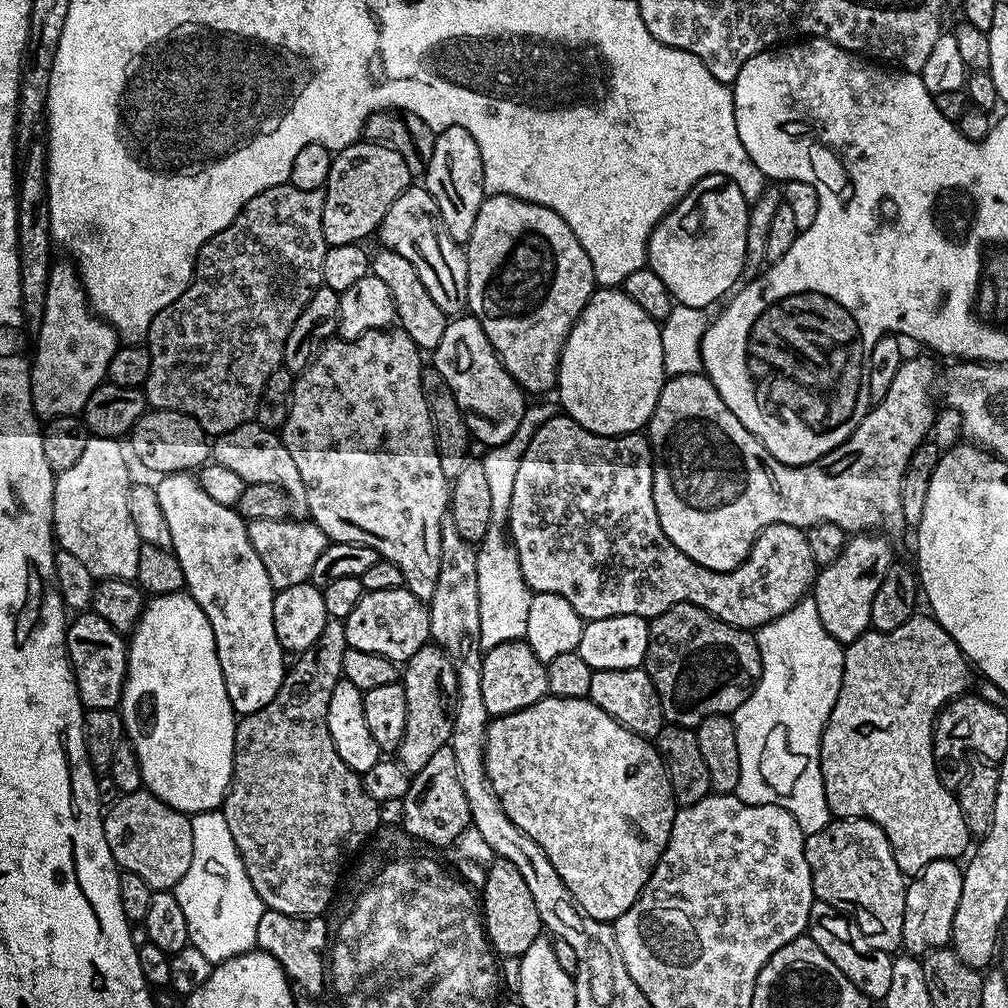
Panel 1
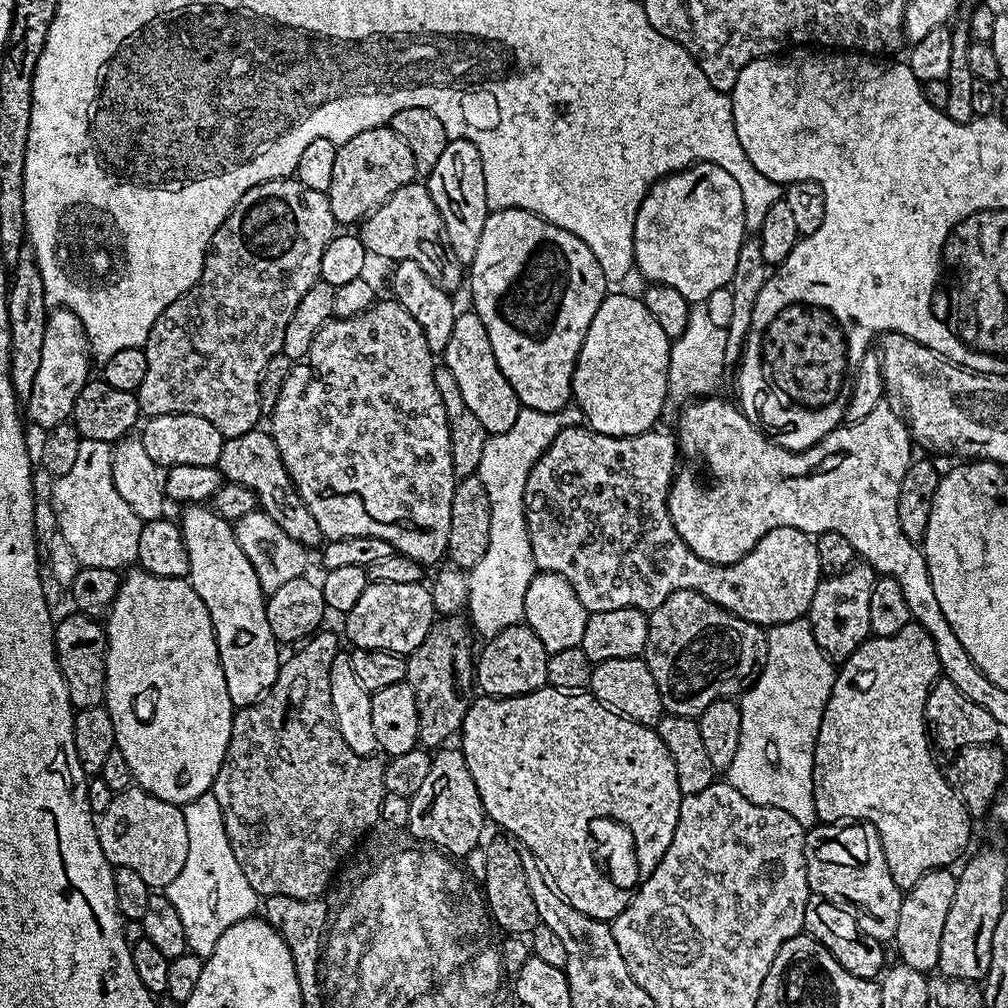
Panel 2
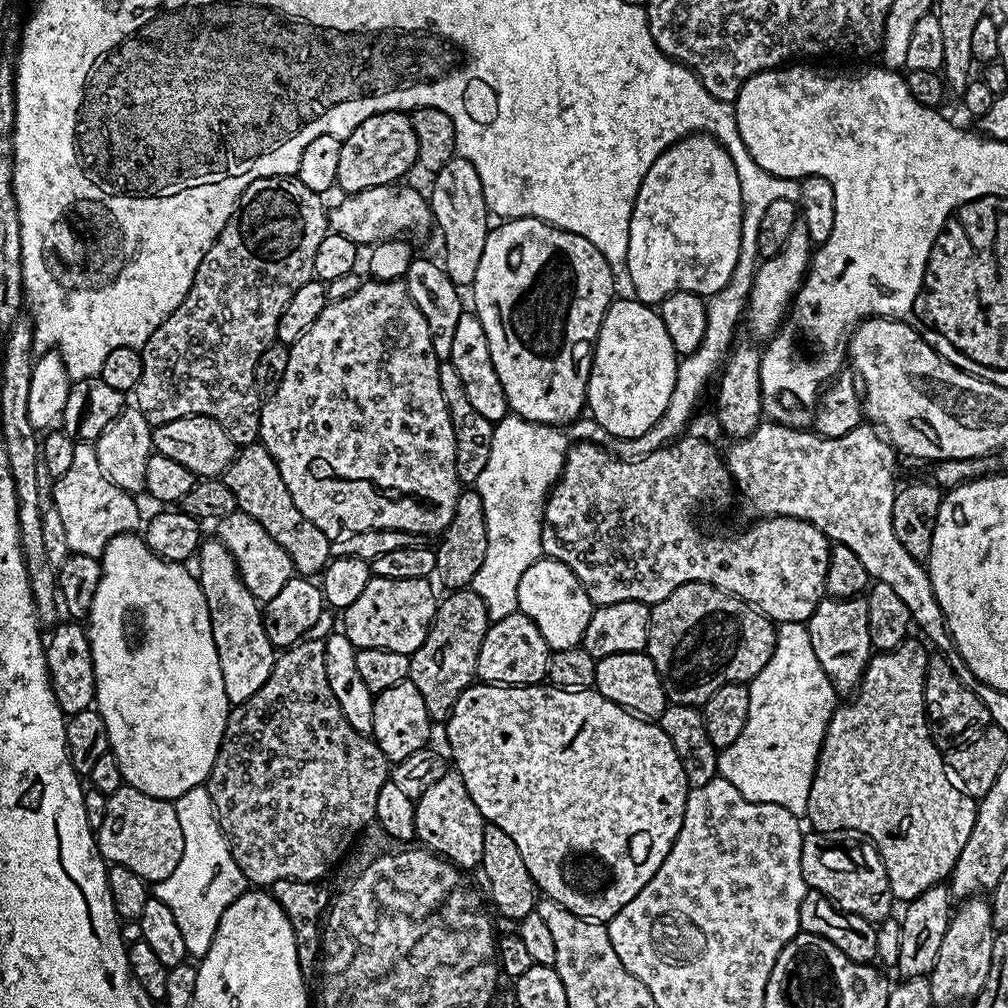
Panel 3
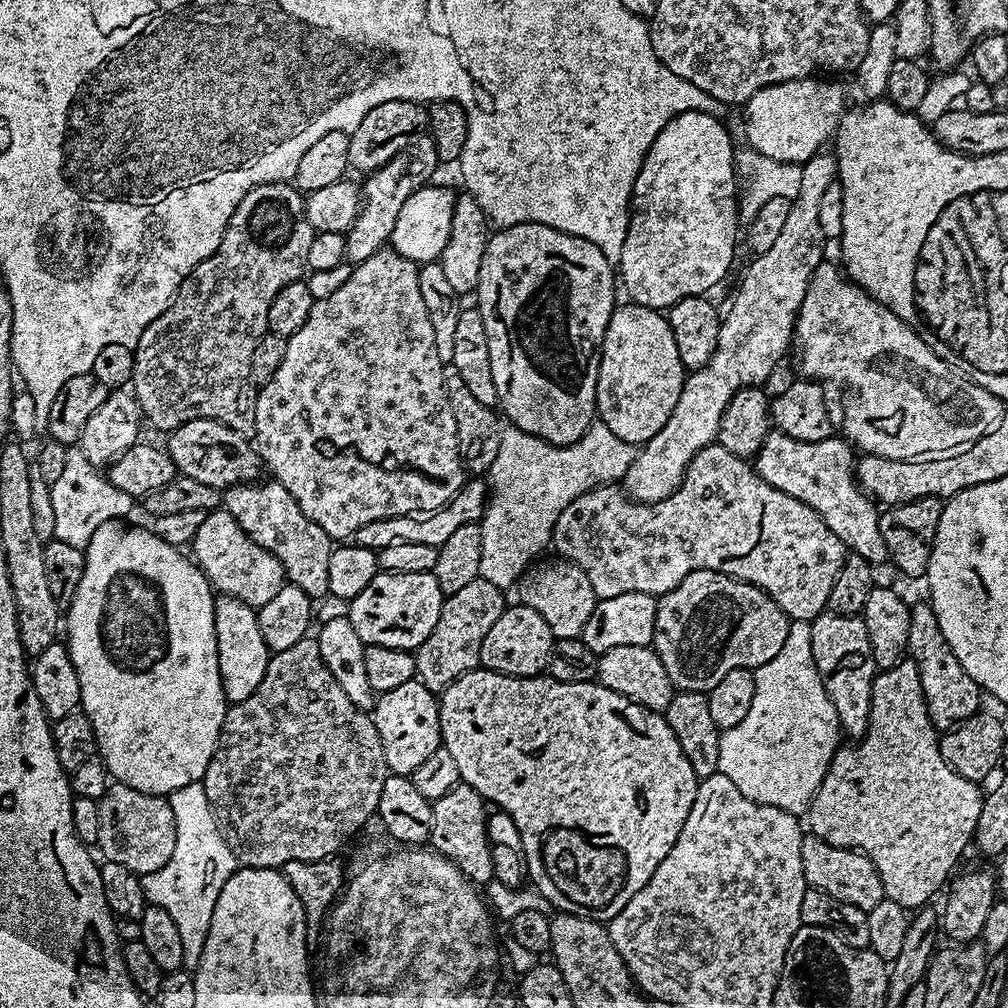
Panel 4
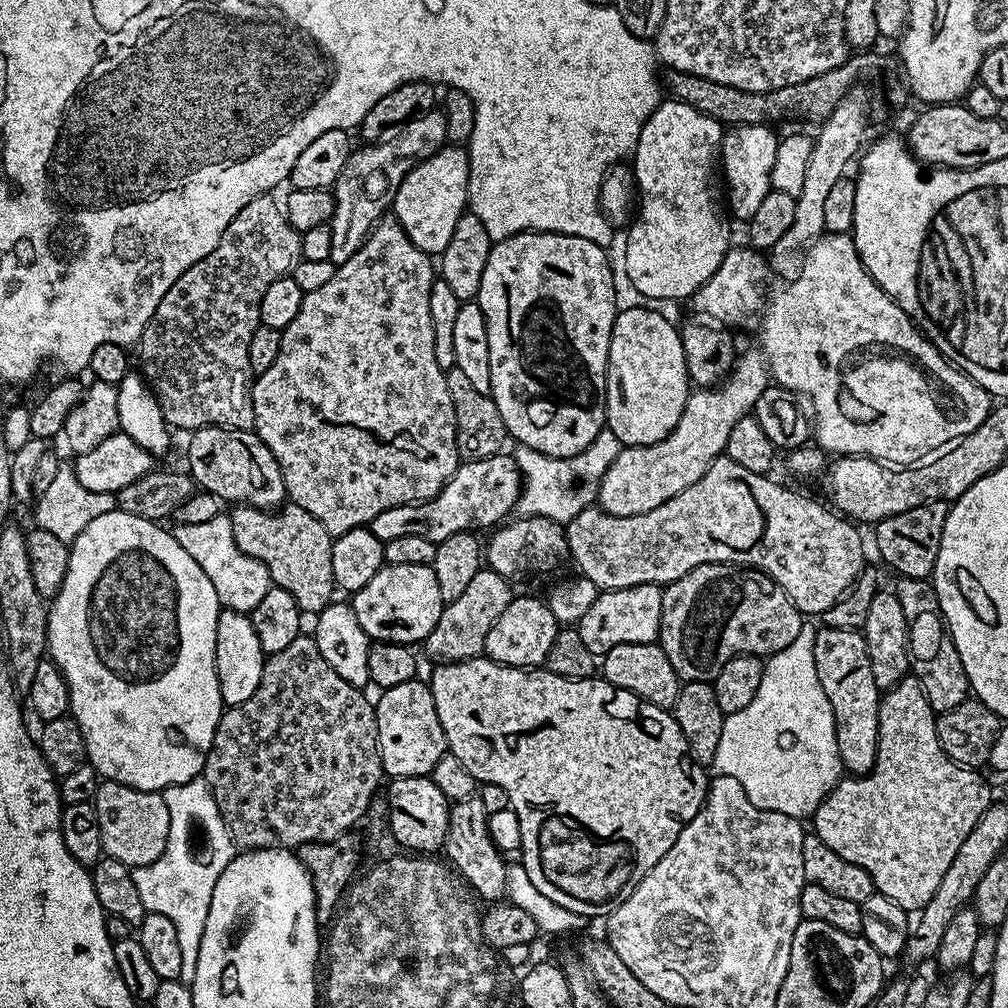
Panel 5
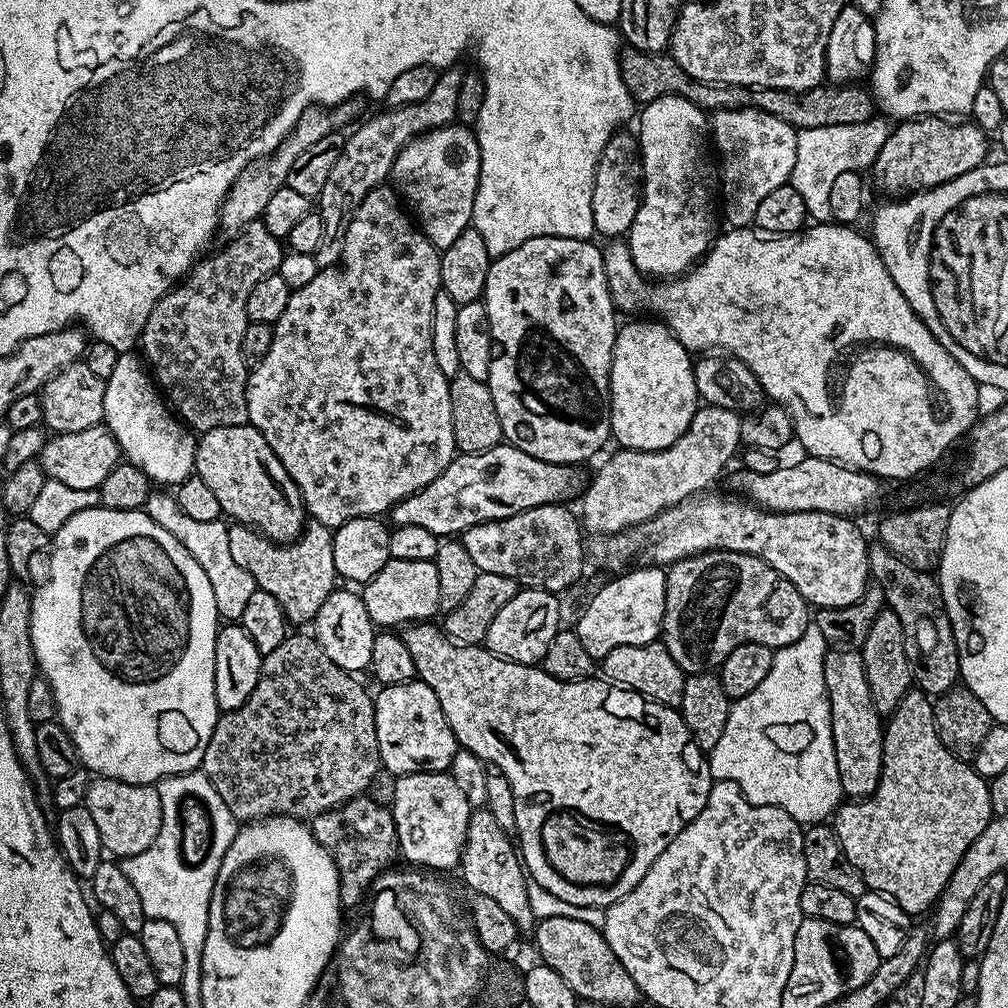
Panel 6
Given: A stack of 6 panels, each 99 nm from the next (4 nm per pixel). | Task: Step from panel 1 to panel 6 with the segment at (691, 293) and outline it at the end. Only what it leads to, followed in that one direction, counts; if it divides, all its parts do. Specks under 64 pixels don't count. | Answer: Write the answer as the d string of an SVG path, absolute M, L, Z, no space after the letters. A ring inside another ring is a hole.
M663 96L662 98L654 98L654 102L643 105L638 112L638 120L640 116L640 132L638 131L638 139L640 141L640 157L644 163L644 191L640 194L640 205L638 206L638 214L634 214L634 222L630 226L630 230L626 234L626 243L634 266L639 272L644 273L649 278L675 278L684 275L697 262L704 259L707 251L712 246L713 240L718 235L716 229L716 216L718 220L718 208L712 205L712 192L714 196L714 164L708 161L708 152L710 156L710 120L706 115L705 109L694 106L694 102L690 102L681 96Z

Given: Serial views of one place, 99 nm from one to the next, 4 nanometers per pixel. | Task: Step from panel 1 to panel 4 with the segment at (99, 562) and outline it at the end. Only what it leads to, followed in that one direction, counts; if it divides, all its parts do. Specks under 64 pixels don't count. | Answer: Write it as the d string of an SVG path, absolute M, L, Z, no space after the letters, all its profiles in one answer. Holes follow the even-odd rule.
M78 446L66 447L66 467L62 469L58 482L51 486L55 539L66 542L69 546L87 548L98 526L108 520L124 520L132 512L134 498L126 494L126 490L118 490L118 486L108 481L107 475L92 464Z

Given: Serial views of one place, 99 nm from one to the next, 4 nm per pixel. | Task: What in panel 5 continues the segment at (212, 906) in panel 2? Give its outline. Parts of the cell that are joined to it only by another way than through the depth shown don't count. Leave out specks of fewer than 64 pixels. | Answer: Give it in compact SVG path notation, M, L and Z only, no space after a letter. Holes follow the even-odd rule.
M203 778L170 786L164 789L162 795L170 810L170 838L166 838L166 850L158 862L132 869L132 877L134 887L142 897L145 912L162 914L174 922L182 949L180 979L190 982L198 966L198 946L202 946L202 930L206 930L206 914L212 905L214 886L220 880L222 870L226 870L232 860L234 845L226 822L220 817L212 792ZM192 816L204 816L204 824L212 828L212 864L196 864L196 860L192 860L192 852L188 852L188 820L192 820Z

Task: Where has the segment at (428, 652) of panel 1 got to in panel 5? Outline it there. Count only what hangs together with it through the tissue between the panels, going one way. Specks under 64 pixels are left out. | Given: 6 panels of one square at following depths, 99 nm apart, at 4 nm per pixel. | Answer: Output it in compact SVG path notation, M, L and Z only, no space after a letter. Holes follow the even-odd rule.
M487 566L481 567L480 572L474 574L473 580L466 586L466 591L460 597L445 603L434 630L430 630L430 634L422 641L422 648L433 656L433 661L446 664L483 656L486 634L490 634L490 626L498 622L502 610L506 610L506 606L510 606L514 599L512 588L513 585L503 576L499 576Z

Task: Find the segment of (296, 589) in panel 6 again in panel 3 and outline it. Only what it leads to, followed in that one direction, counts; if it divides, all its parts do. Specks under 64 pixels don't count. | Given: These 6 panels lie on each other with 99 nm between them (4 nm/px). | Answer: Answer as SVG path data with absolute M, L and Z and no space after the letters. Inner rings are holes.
M259 442L243 445L228 463L228 469L223 472L222 478L234 493L237 509L250 514L254 522L266 526L266 534L270 534L270 538L274 538L274 542L278 542L278 546L282 546L282 550L290 554L292 567L299 575L305 578L316 578L323 573L324 567L332 556L332 541L326 534L322 534L322 530L318 530L318 526L314 526L314 522L310 522L310 518L303 516L298 506L294 506L294 498L290 498L290 490L286 490L286 482L282 482L282 474L278 474L278 466L274 458L270 458L270 450L266 450Z

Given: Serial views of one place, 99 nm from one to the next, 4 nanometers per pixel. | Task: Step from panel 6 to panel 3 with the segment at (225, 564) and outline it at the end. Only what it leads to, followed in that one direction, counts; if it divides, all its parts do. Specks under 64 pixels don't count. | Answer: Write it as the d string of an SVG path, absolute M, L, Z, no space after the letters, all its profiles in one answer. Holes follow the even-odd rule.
M238 510L218 521L215 528L215 535L224 543L226 550L230 550L234 558L246 590L250 590L250 594L257 602L266 602L274 598L274 594L279 594L282 586L286 586L286 582L292 580L294 569L290 554L286 554L286 550L282 550L282 546L278 546L278 542L274 542L270 534L266 534L266 526L254 522L250 514Z

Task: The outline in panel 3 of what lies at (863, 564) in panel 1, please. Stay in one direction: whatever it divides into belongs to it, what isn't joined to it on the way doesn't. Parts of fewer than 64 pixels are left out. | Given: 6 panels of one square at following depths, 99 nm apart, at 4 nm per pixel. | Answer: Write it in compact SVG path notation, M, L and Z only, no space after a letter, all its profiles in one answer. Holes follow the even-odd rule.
M825 598L820 601L814 614L806 623L810 634L810 646L814 646L814 655L818 657L818 666L821 672L826 674L829 685L840 694L855 693L868 661L874 655L874 649L870 642L867 599L834 600Z

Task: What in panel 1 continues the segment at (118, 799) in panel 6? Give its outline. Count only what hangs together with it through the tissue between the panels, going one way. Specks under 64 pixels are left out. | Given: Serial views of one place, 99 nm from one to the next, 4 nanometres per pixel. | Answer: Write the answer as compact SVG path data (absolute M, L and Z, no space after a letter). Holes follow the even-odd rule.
M125 792L115 804L104 812L104 833L110 846L110 854L125 872L138 874L153 890L172 890L176 883L190 870L190 858L194 858L194 834L191 819L185 813L174 810L151 792Z

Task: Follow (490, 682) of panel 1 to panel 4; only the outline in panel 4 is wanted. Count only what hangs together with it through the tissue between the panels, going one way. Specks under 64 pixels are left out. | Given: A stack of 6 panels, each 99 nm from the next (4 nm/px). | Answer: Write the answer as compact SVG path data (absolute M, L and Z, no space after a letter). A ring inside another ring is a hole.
M516 602L512 608L505 607L504 613L490 626L486 639L482 641L480 667L507 676L538 676L548 667L548 656L552 653L554 637L546 619L530 606Z

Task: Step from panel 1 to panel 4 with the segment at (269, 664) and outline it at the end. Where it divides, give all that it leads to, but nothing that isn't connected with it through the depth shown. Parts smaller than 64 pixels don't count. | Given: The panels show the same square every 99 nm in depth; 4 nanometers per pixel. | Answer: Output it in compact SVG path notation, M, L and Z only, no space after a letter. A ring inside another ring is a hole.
M217 595L215 601L214 634L218 650L218 670L222 678L224 699L229 705L233 705L250 698L250 694L258 690L258 682L262 682L266 674L270 653L262 638L262 630L258 630L255 608L233 596Z

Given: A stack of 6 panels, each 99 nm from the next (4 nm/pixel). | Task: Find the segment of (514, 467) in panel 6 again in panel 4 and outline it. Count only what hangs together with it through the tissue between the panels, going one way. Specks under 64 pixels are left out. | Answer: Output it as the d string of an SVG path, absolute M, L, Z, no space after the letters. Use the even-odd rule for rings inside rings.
M469 479L456 491L449 504L444 504L438 511L431 514L378 518L378 522L366 522L366 526L358 526L354 537L355 544L373 550L394 546L397 542L415 542L417 546L439 548L442 542L446 542L446 538L450 538L450 534L454 534L454 530L458 530L458 526L466 526L479 521L483 517L490 495L490 488L485 481L483 484L480 480L483 479Z

